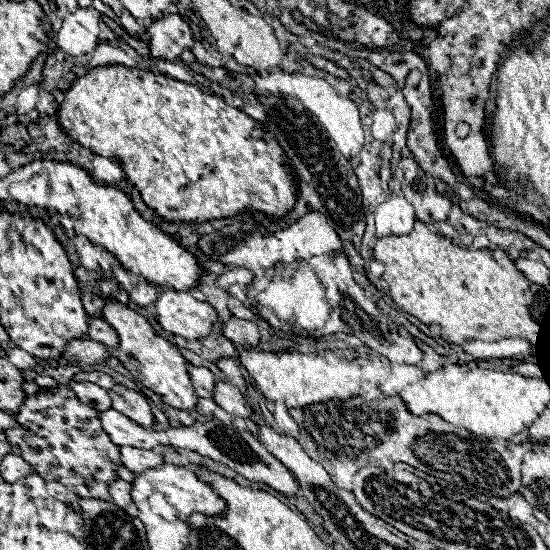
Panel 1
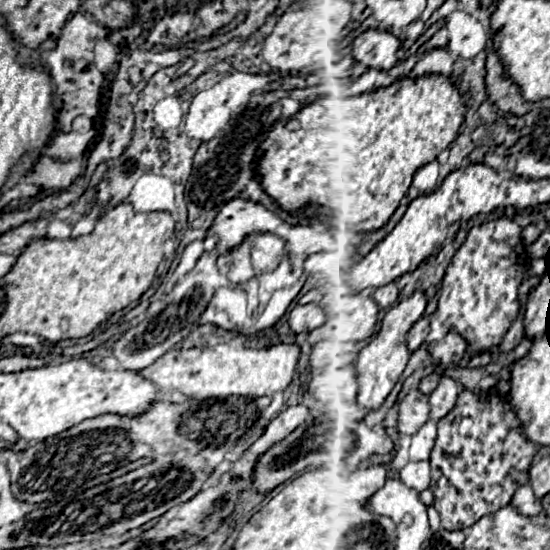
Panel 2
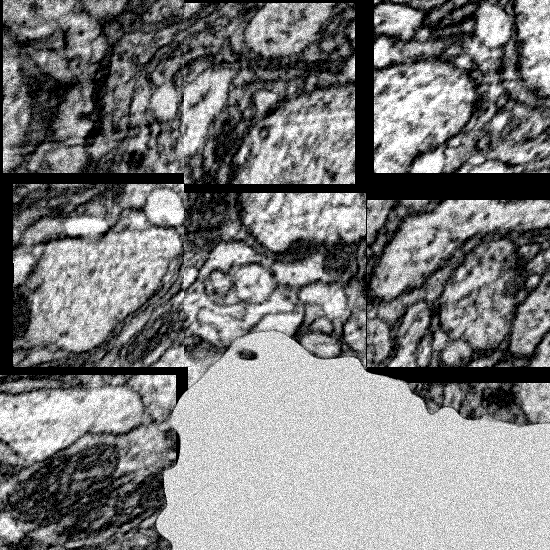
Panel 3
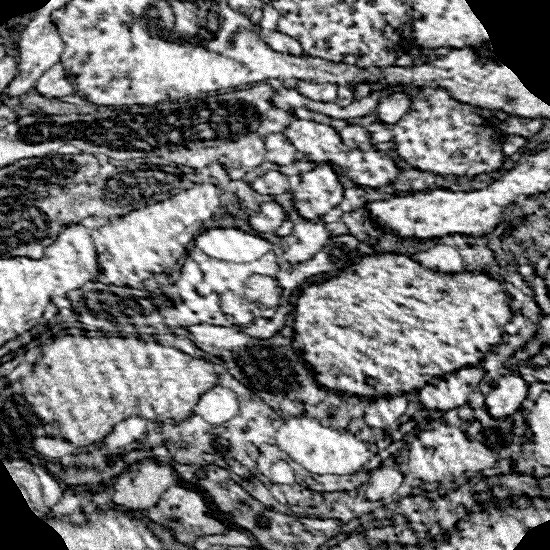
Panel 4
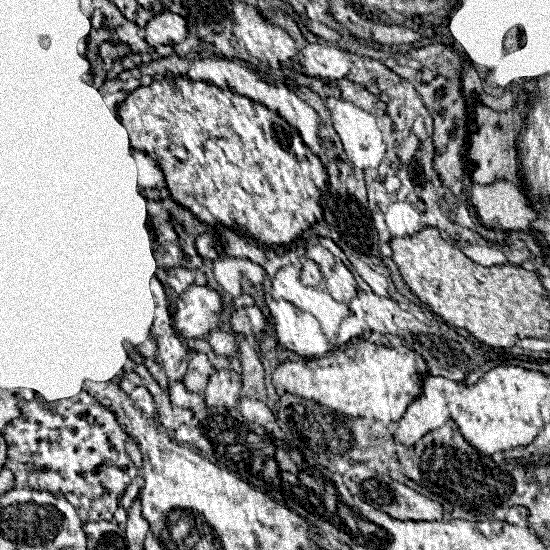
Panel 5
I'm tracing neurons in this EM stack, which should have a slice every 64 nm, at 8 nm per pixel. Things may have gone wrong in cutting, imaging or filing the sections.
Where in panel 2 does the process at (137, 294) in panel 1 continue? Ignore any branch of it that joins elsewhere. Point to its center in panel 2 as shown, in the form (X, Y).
(385, 295)

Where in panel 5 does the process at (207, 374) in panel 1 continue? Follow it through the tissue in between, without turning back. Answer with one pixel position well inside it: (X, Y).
(198, 374)

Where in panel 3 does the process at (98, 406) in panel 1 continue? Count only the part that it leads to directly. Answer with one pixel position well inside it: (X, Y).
(452, 394)

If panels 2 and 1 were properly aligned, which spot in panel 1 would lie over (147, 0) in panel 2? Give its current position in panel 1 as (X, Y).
(403, 0)

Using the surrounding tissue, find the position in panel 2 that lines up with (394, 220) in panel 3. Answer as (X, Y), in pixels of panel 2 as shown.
(404, 205)

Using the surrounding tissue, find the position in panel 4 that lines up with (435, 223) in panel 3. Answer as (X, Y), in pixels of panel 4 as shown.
(448, 224)

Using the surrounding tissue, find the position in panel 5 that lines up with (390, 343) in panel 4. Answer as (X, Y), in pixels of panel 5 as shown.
(238, 139)

